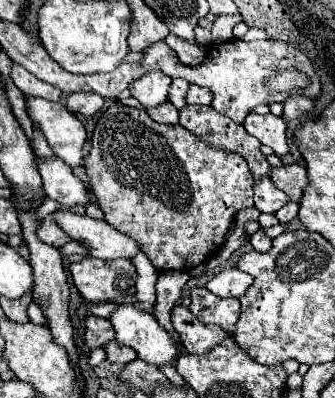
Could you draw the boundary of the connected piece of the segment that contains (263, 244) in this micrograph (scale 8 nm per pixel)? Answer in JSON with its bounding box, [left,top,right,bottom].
[249,229,272,253]

